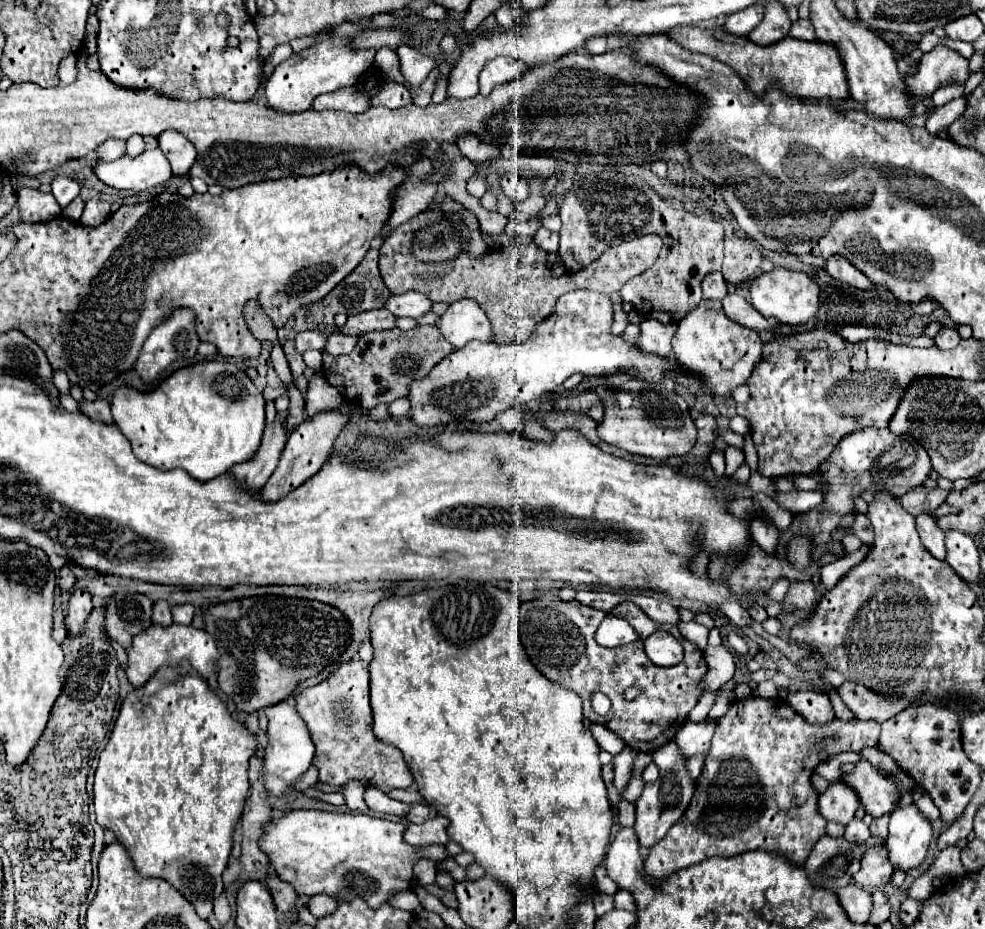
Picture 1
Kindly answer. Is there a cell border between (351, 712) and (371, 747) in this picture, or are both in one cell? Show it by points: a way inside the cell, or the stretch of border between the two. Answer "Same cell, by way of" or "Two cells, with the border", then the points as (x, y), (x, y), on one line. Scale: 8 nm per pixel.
Same cell, by way of (361, 728)

